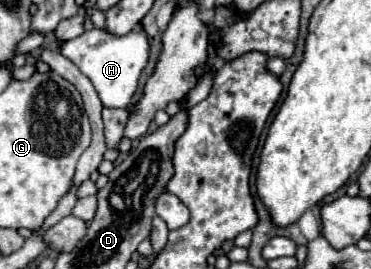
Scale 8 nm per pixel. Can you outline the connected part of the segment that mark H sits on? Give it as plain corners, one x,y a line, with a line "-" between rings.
93,28
89,32
83,32
79,38
63,42
59,52
71,62
75,62
75,66
79,66
79,70
91,80
103,106
107,108
127,108
127,104
131,102
131,96
137,90
139,74
145,68
149,58
147,36
141,28
135,28
125,36
113,36
105,30

